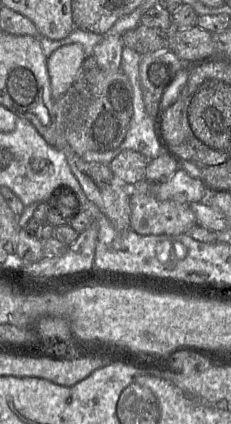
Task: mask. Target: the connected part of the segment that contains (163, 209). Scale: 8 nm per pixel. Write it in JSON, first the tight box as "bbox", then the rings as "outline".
{"bbox":[129,180,196,236],"outline":[[[142,180],[142,181],[138,181],[136,183],[134,183],[133,185],[129,185],[130,188],[130,204],[131,204],[131,219],[130,219],[130,228],[136,232],[139,235],[142,236],[149,236],[149,235],[171,235],[171,236],[177,236],[177,235],[181,235],[181,234],[186,234],[187,231],[189,231],[193,226],[196,225],[196,216],[194,214],[194,212],[191,210],[189,204],[181,204],[181,203],[177,203],[175,201],[160,201],[155,199],[154,197],[150,196],[149,194],[147,194],[148,191],[148,187],[150,185],[150,183],[156,183],[156,182],[148,182],[147,180]]]}

